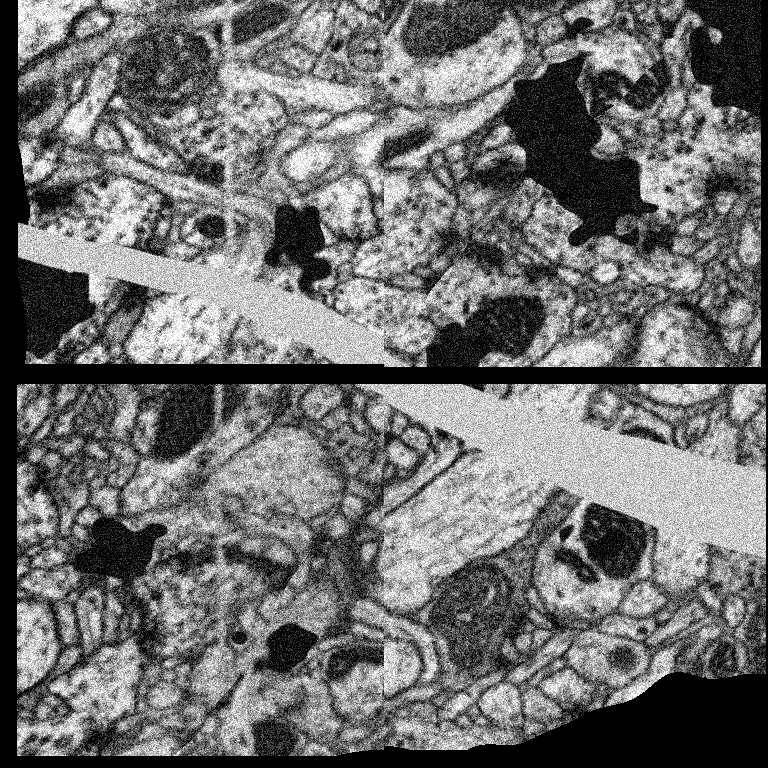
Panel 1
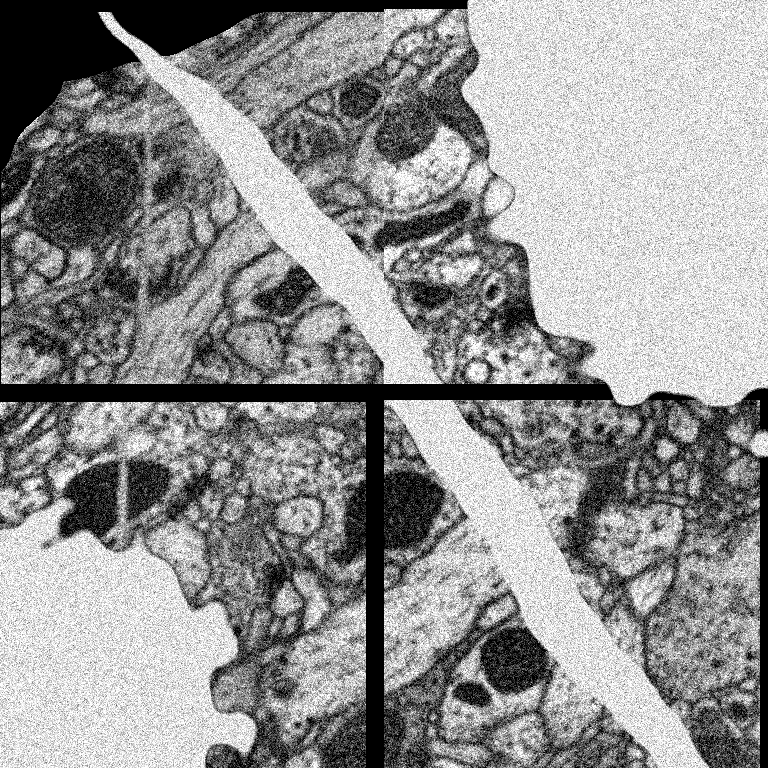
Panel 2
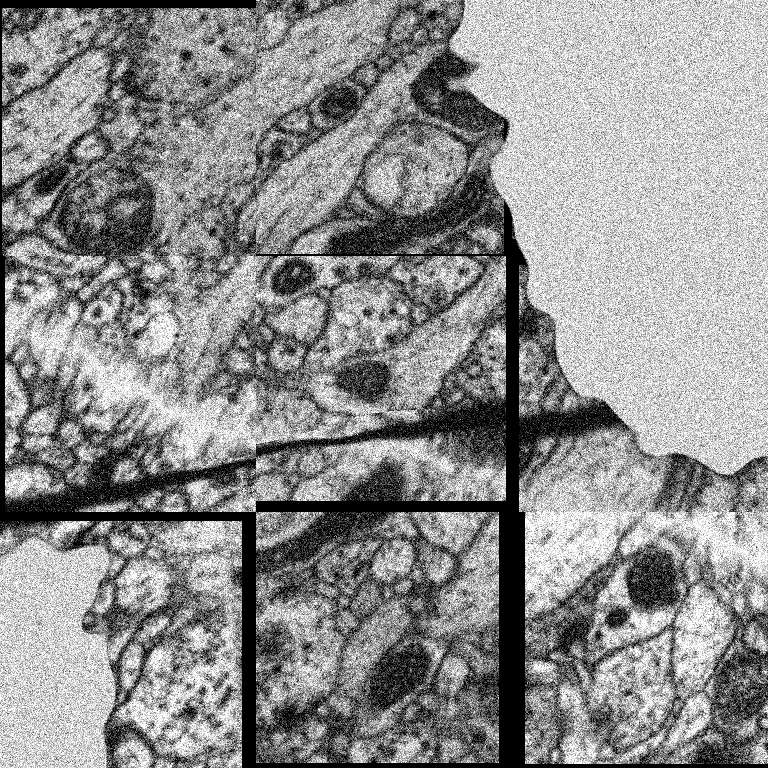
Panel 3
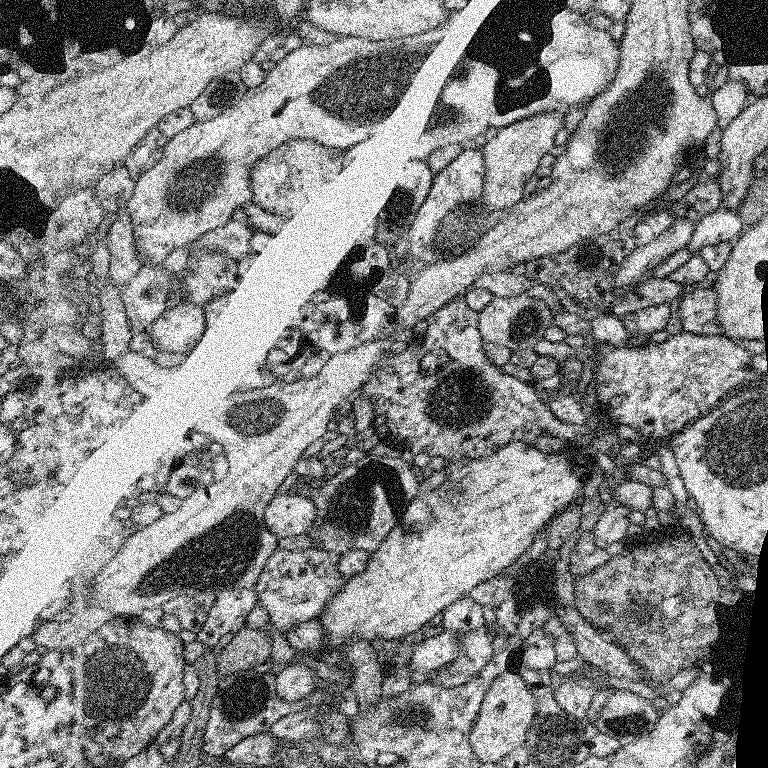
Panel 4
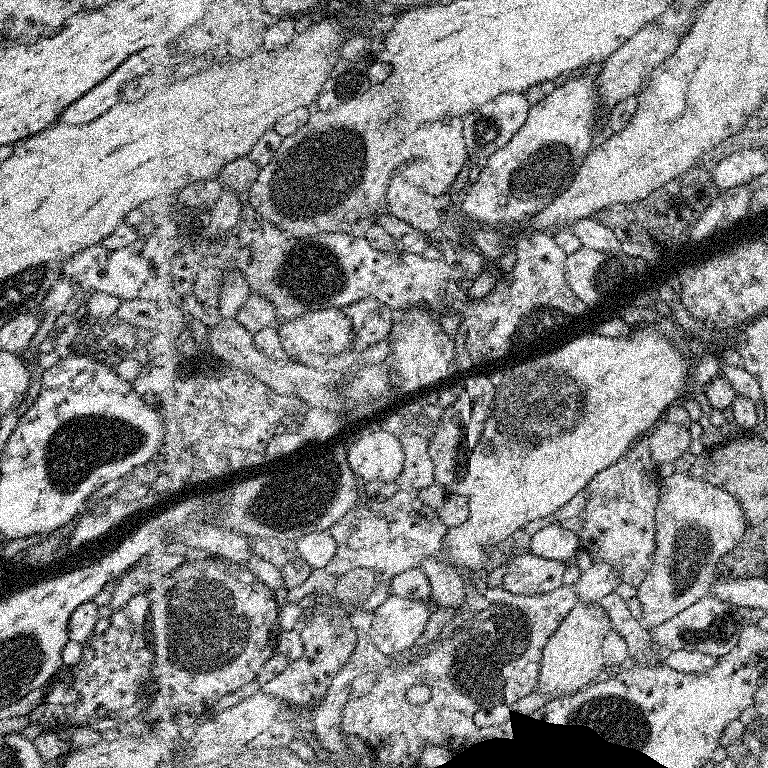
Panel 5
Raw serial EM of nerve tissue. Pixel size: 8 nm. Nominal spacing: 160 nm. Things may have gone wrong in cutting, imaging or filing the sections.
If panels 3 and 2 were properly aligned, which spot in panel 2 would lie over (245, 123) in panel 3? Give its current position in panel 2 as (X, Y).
(254, 101)

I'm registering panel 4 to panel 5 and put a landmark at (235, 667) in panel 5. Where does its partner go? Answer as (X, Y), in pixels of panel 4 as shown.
(146, 718)

